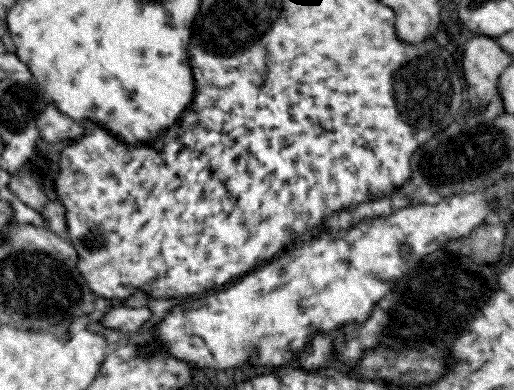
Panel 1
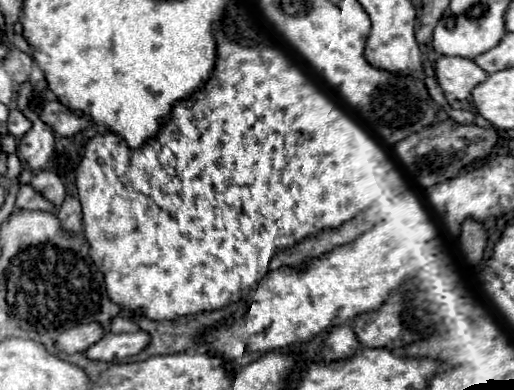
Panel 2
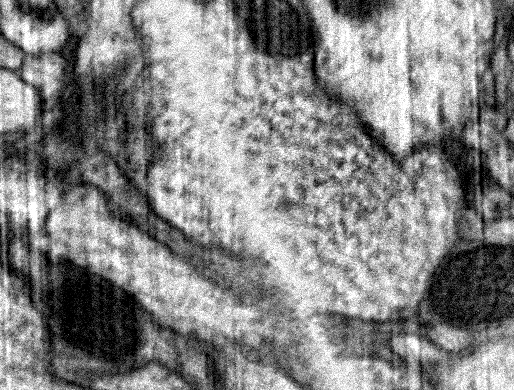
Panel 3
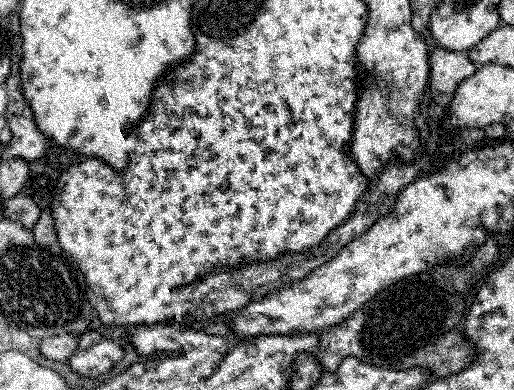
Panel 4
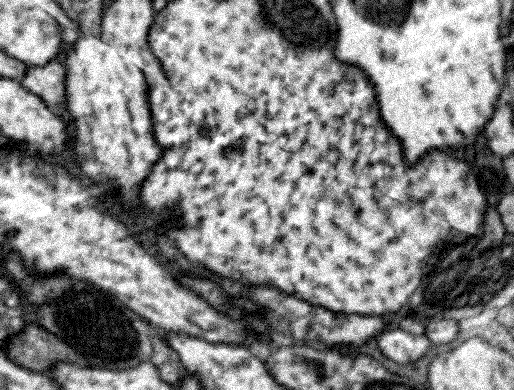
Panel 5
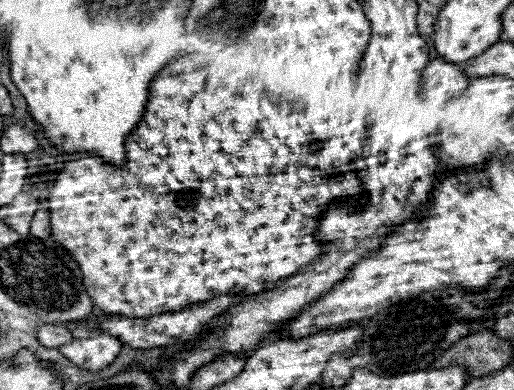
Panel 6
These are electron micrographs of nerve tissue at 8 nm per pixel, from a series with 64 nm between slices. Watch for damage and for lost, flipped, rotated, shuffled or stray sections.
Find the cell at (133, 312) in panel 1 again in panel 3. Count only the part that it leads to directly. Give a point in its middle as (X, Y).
(421, 351)

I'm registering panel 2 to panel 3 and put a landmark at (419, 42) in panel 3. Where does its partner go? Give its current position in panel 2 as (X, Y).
(102, 40)

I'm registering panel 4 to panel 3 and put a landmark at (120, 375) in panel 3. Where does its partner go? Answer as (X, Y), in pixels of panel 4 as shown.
(385, 372)

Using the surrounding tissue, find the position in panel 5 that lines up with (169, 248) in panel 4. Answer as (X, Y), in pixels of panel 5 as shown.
(323, 266)

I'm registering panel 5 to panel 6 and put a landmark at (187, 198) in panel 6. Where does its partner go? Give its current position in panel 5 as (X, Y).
(323, 190)

